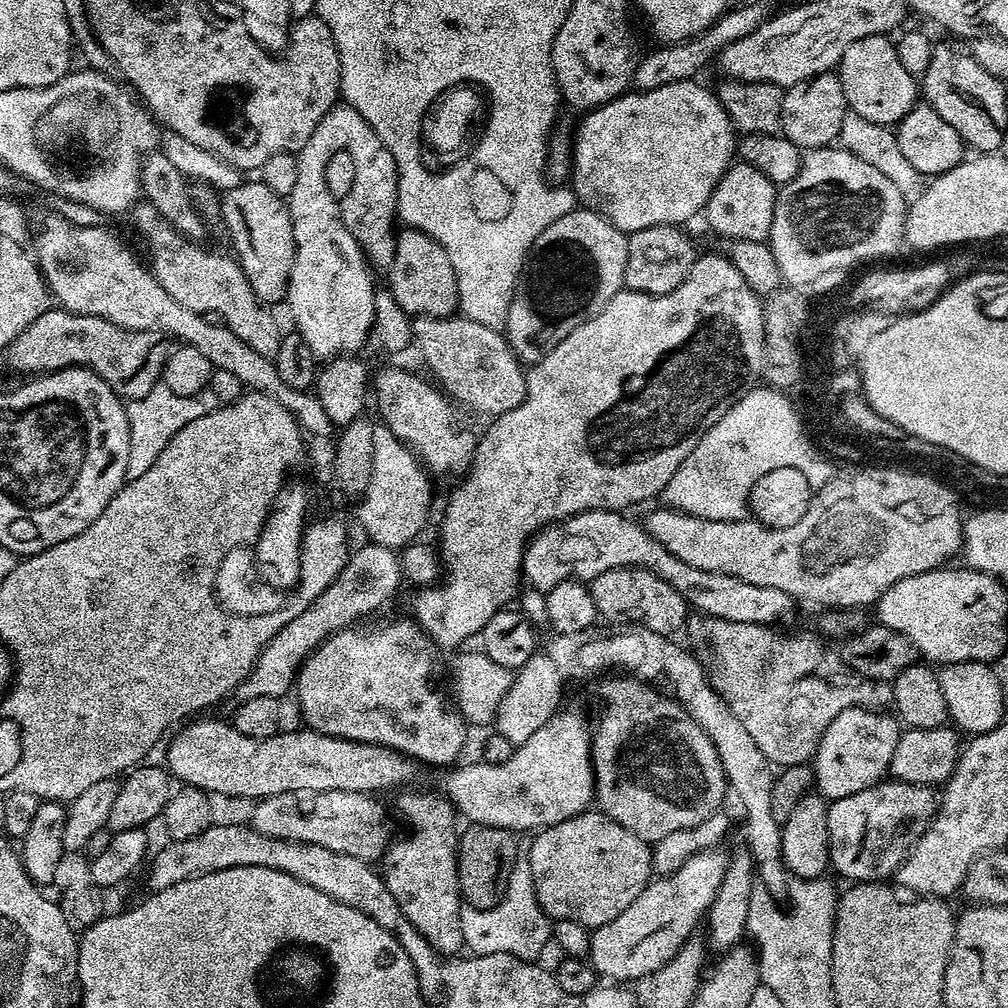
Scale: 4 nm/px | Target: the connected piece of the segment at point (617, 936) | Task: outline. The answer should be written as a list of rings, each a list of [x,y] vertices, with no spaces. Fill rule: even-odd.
[[[720,850],[699,852],[678,870],[653,879],[614,922],[606,922],[591,933],[587,959],[592,967],[601,977],[609,976],[609,981],[635,982],[669,964],[684,943],[693,939],[696,923],[705,919],[723,884],[728,859]]]

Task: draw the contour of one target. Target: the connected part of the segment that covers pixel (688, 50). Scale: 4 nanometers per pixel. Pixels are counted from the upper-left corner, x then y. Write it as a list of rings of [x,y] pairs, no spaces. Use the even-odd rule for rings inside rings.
[[[744,2],[740,7],[733,8],[731,12],[725,12],[705,32],[698,34],[694,39],[683,40],[681,44],[656,46],[649,56],[648,53],[643,55],[639,64],[636,65],[631,87],[637,92],[645,92],[658,90],[658,86],[670,86],[670,82],[682,82],[699,77],[699,72],[711,60],[713,63],[726,46],[730,46],[732,42],[738,42],[740,38],[746,38],[746,34],[753,32],[757,26],[764,23],[765,19],[766,13],[762,5]]]

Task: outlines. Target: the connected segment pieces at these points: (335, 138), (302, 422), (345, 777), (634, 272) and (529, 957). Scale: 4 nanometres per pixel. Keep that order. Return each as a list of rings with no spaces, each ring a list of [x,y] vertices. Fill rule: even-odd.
[[[347,102],[337,103],[335,108],[331,108],[330,111],[324,115],[322,122],[320,122],[314,130],[310,142],[306,142],[306,146],[302,146],[300,151],[295,153],[298,164],[298,179],[295,181],[293,192],[286,198],[288,209],[290,210],[290,218],[294,226],[294,246],[296,247],[296,262],[292,267],[292,274],[290,276],[290,282],[288,283],[286,304],[292,307],[292,316],[296,319],[296,324],[294,324],[295,331],[299,332],[302,338],[306,338],[306,346],[310,346],[310,350],[314,350],[316,357],[324,362],[334,360],[338,356],[351,356],[359,353],[359,348],[362,347],[367,340],[370,340],[374,332],[375,296],[378,291],[377,285],[372,285],[373,269],[370,267],[370,261],[368,257],[365,256],[364,249],[360,247],[359,242],[355,240],[354,235],[346,228],[346,223],[343,221],[342,214],[340,213],[340,200],[334,194],[330,194],[330,190],[326,186],[326,166],[330,162],[330,158],[334,158],[334,154],[338,154],[339,152],[350,154],[351,158],[354,160],[356,192],[366,192],[366,196],[368,196],[368,206],[374,206],[376,218],[380,218],[380,236],[384,236],[384,250],[386,250],[386,262],[388,265],[392,264],[394,250],[396,249],[396,236],[392,229],[392,224],[396,222],[397,219],[397,163],[394,162],[394,154],[391,154],[390,150],[387,150],[386,146],[382,145],[382,140],[374,133],[370,122],[366,122],[366,118],[362,118],[362,114],[358,114],[358,110],[354,110]]]
[[[50,216],[36,238],[38,265],[55,301],[69,312],[102,317],[126,329],[162,332],[173,339],[194,346],[208,358],[215,369],[237,375],[245,389],[260,392],[286,406],[307,435],[332,437],[336,425],[330,422],[320,399],[308,392],[296,391],[278,377],[275,361],[258,354],[238,338],[227,325],[214,324],[205,315],[182,306],[172,298],[155,276],[126,248],[114,234],[94,226],[71,226],[60,216]]]
[[[208,718],[199,719],[202,721],[200,721],[198,724],[192,724],[192,723],[196,723],[196,722],[185,723],[183,725],[183,727],[181,727],[179,729],[179,731],[177,731],[175,733],[175,735],[177,734],[177,736],[174,737],[172,741],[170,741],[171,739],[169,739],[167,741],[167,744],[168,743],[169,744],[168,744],[168,764],[166,763],[166,768],[167,768],[167,771],[169,773],[171,773],[171,775],[173,777],[175,777],[175,779],[177,781],[179,781],[179,783],[181,785],[191,786],[193,788],[200,788],[202,791],[209,793],[209,794],[215,794],[215,792],[217,792],[217,794],[220,796],[245,796],[245,798],[248,799],[249,802],[255,802],[255,801],[264,799],[264,797],[266,797],[266,796],[277,796],[278,794],[290,794],[290,790],[314,790],[315,792],[329,792],[330,790],[346,790],[347,792],[367,792],[369,794],[381,794],[380,792],[386,791],[387,788],[396,788],[395,790],[400,790],[400,789],[403,789],[405,786],[415,785],[412,783],[414,783],[416,780],[416,768],[418,769],[417,761],[415,761],[409,757],[403,756],[400,752],[395,752],[393,750],[393,748],[386,748],[382,744],[361,744],[359,740],[344,740],[341,738],[341,736],[327,736],[326,734],[322,734],[321,732],[314,732],[311,730],[303,730],[304,732],[281,731],[279,734],[277,734],[275,736],[271,736],[270,738],[266,738],[265,740],[259,740],[258,738],[250,738],[246,734],[242,734],[242,730],[238,730],[237,728],[235,728],[227,719],[224,719],[224,720],[204,720],[204,719],[208,719]]]
[[[659,224],[628,236],[628,257],[624,275],[624,288],[627,291],[661,296],[673,292],[686,279],[688,271],[698,259],[698,251],[688,241],[684,230],[680,226]]]
[[[517,851],[514,870],[503,898],[492,908],[461,907],[460,921],[464,948],[469,953],[485,956],[505,952],[517,956],[519,960],[532,962],[537,959],[536,955],[553,939],[554,924],[536,897],[536,877],[532,874],[532,863],[528,860],[527,851]]]

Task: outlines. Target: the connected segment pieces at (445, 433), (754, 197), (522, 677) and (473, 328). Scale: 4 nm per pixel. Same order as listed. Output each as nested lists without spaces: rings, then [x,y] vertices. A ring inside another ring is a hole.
[[[384,368],[374,376],[374,404],[380,407],[383,425],[416,453],[429,473],[444,476],[447,472],[467,473],[476,454],[477,437],[460,425],[457,405],[435,383],[423,380],[404,368]]]
[[[743,162],[733,163],[724,171],[724,177],[720,179],[718,186],[714,186],[710,194],[706,209],[708,224],[725,241],[767,241],[772,229],[777,191],[777,185],[754,166]]]
[[[537,652],[513,675],[510,690],[503,696],[496,711],[494,726],[497,733],[513,746],[526,742],[534,731],[544,726],[559,709],[566,679],[546,652]]]
[[[464,315],[455,316],[422,316],[412,320],[412,330],[415,343],[420,344],[420,352],[428,363],[428,368],[433,372],[435,383],[449,397],[455,398],[461,405],[473,408],[476,412],[485,412],[488,418],[495,418],[514,410],[524,400],[528,377],[515,354],[508,346],[503,331],[482,326],[478,322],[468,320]]]

